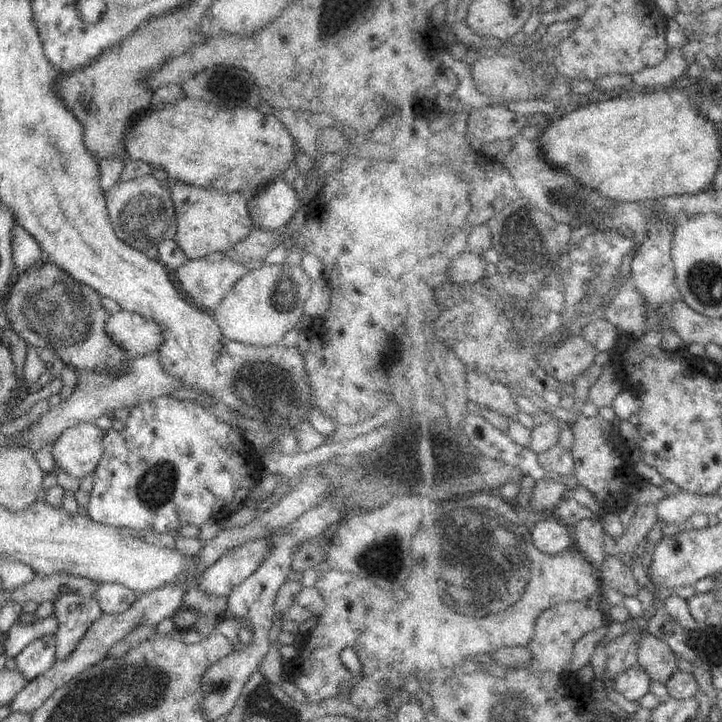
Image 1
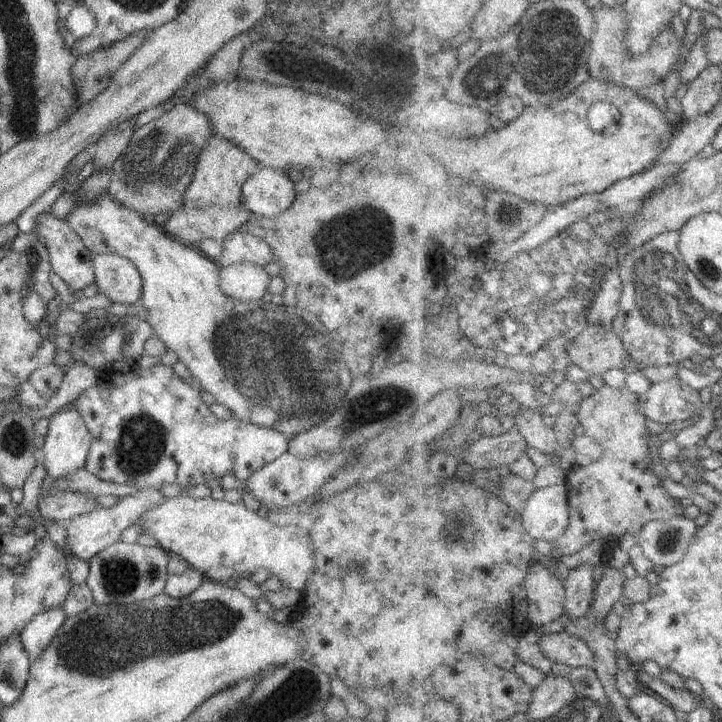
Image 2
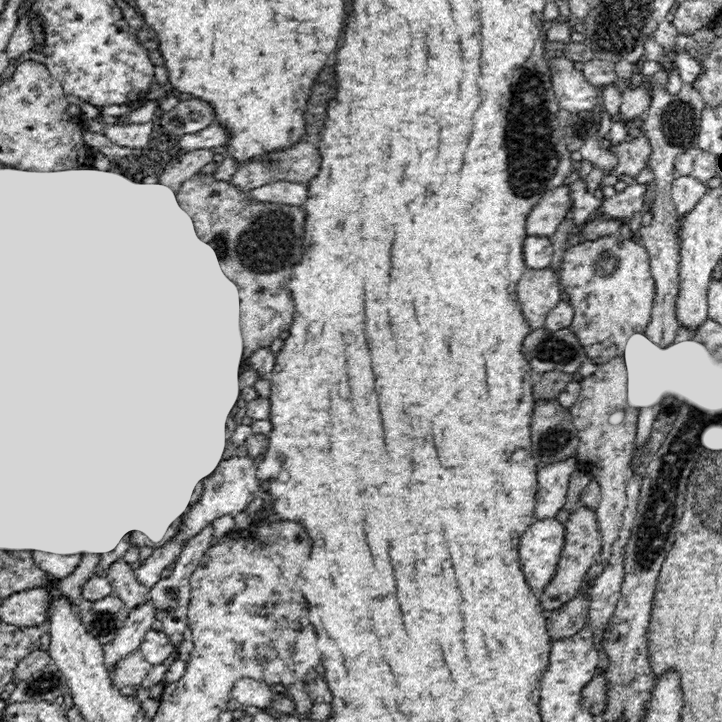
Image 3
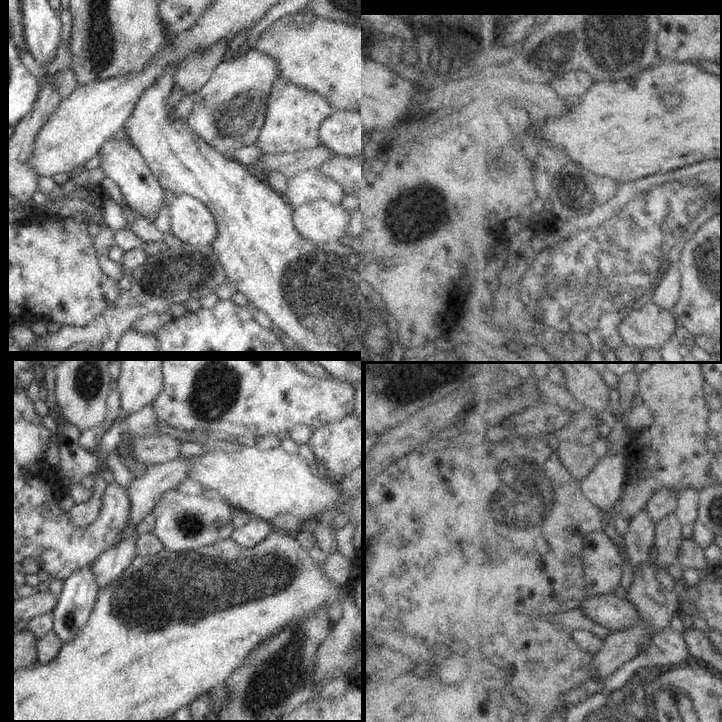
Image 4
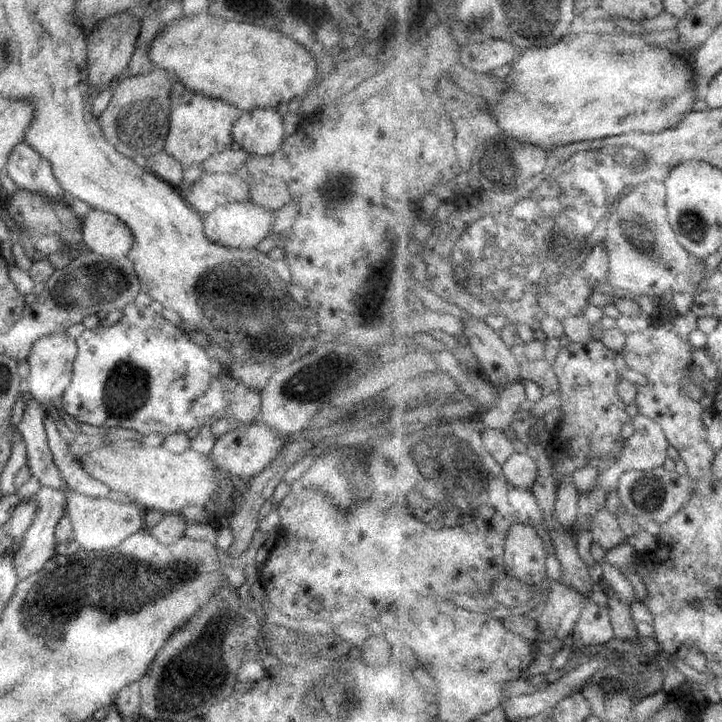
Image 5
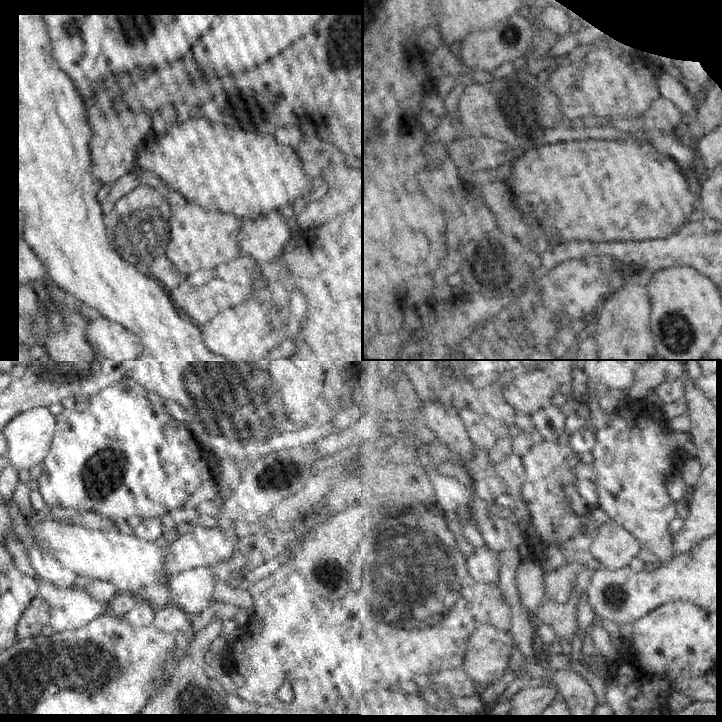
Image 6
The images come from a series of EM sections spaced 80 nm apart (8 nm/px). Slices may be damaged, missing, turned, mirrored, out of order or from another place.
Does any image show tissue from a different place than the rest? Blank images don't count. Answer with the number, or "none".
3

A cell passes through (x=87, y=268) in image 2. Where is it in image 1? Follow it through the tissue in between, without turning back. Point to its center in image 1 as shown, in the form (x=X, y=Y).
(x=27, y=252)

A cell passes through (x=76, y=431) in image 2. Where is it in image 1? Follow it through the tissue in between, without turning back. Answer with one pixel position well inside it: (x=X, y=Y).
(x=79, y=450)

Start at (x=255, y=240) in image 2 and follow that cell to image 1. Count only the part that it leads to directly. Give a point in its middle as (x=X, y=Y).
(x=206, y=283)

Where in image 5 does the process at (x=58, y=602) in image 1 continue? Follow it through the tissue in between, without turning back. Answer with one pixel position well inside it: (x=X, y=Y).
(x=39, y=545)

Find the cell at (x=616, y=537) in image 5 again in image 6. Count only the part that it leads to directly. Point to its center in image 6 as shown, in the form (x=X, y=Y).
(x=564, y=618)

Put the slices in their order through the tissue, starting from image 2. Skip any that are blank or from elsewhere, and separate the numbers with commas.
2, 4, 5, 6, 1

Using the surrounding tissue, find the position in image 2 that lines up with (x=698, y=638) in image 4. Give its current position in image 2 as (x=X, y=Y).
(x=643, y=668)

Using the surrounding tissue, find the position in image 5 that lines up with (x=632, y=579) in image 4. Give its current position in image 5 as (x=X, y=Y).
(x=556, y=563)

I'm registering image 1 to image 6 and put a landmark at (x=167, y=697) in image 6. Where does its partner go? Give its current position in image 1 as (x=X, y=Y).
(x=238, y=702)

